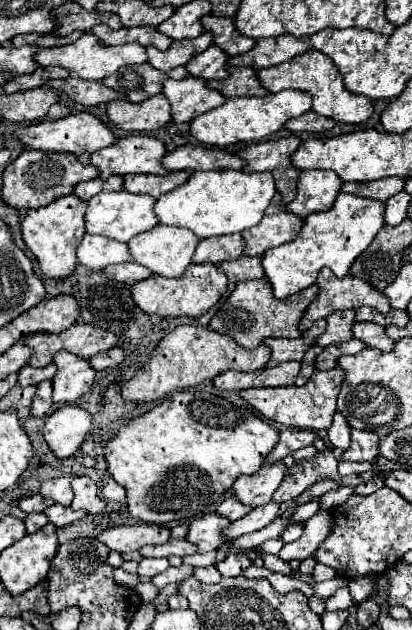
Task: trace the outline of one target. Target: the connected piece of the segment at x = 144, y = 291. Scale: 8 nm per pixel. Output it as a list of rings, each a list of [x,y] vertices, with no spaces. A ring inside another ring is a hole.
[[[190,264],[180,278],[166,276],[150,276],[142,282],[134,282],[130,286],[130,296],[134,304],[146,312],[156,316],[202,316],[206,314],[226,292],[228,278],[214,264]]]

